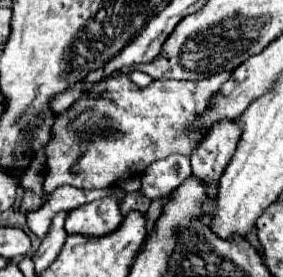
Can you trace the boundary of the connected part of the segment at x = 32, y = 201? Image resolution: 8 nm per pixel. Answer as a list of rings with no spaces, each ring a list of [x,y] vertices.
[[[25,192],[23,200],[21,200],[21,206],[19,206],[19,212],[21,214],[29,214],[33,210],[39,210],[43,200],[45,200],[45,196],[39,196],[39,194],[33,194],[33,192]]]

